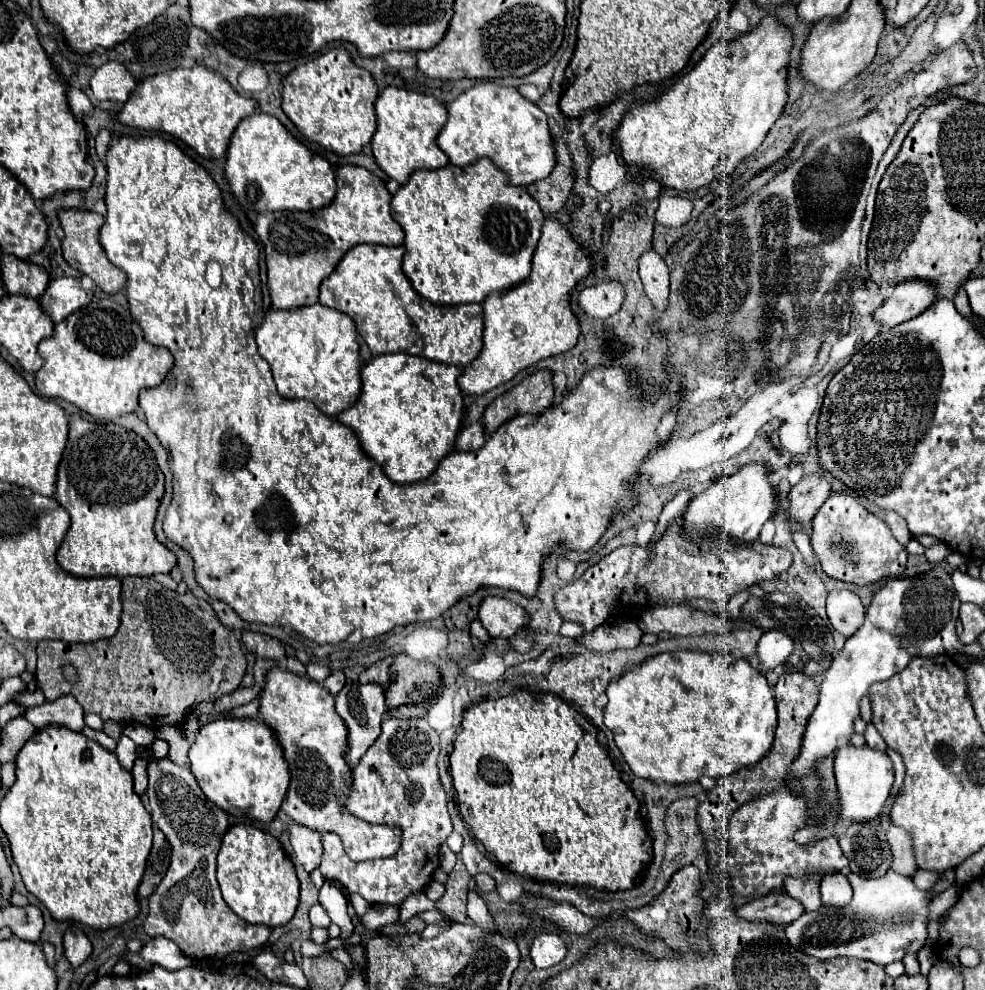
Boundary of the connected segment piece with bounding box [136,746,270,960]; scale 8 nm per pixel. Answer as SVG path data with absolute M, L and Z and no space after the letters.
M138 746L136 758L148 760L146 794L152 808L152 822L164 832L172 848L170 868L148 900L144 932L152 938L164 936L176 942L178 948L194 960L216 960L232 952L250 952L266 944L270 928L248 924L238 918L220 894L216 880L216 854L230 828L228 814L202 794L188 768L172 764L168 756L160 760L152 758L148 746Z

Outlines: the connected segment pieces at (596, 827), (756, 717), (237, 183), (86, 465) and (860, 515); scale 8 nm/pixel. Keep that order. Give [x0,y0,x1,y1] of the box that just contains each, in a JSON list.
[[450,690,652,890],[604,650,776,784],[224,112,336,212],[54,414,176,578],[812,494,906,586]]

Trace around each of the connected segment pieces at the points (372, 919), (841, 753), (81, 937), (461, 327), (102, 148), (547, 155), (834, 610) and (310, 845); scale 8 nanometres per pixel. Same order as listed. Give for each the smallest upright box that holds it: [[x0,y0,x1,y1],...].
[[361,904,398,931],[834,744,894,824],[64,926,92,968],[318,244,482,368],[96,130,110,160],[438,82,554,186],[826,590,864,636],[288,824,322,872]]

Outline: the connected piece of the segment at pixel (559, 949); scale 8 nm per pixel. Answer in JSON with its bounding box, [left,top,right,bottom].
[530,934,566,968]

